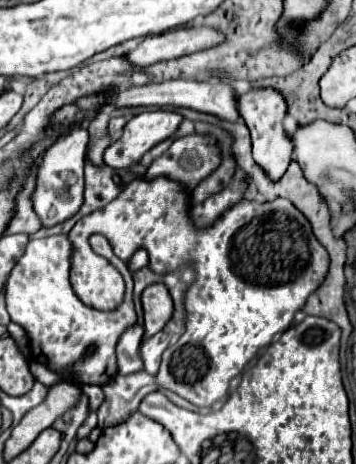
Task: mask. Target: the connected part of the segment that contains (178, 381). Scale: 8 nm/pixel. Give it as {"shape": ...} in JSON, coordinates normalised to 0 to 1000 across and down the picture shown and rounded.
{"shape":[[[376,384],[376,388],[348,405],[348,414],[343,414],[326,431],[315,431],[315,435],[309,435],[303,444],[292,444],[287,453],[270,453],[270,457],[236,466],[236,470],[219,474],[213,487],[197,496],[197,504],[191,504],[191,513],[197,513],[197,522],[202,522],[197,608],[202,608],[202,621],[208,621],[213,638],[219,638],[242,659],[253,659],[253,664],[270,664],[270,668],[320,668],[320,664],[331,664],[337,651],[343,651],[343,638],[348,638],[348,603],[343,603],[343,595],[331,591],[331,582],[326,582],[298,556],[264,547],[264,539],[253,534],[253,526],[247,526],[247,539],[253,539],[253,552],[247,552],[242,513],[253,513],[258,504],[287,504],[287,509],[298,509],[303,522],[309,522],[309,530],[320,534],[320,547],[326,547],[326,552],[371,552],[388,534],[410,534],[416,547],[421,547],[427,582],[433,582],[433,586],[449,586],[449,591],[455,591],[455,586],[492,582],[508,571],[539,569],[539,573],[551,578],[551,608],[545,608],[539,621],[528,621],[528,629],[522,629],[522,711],[517,711],[517,720],[500,728],[494,741],[483,741],[483,746],[472,746],[472,750],[461,754],[449,797],[444,797],[438,810],[427,810],[427,823],[444,832],[444,841],[461,836],[461,841],[494,845],[500,853],[511,853],[517,862],[528,862],[534,871],[545,871],[545,875],[562,879],[562,875],[596,875],[607,862],[629,858],[629,853],[640,849],[646,819],[652,819],[663,806],[680,802],[680,793],[708,776],[708,767],[725,759],[725,750],[753,746],[781,720],[792,720],[792,716],[815,703],[826,677],[854,664],[865,638],[910,608],[910,595],[921,591],[921,543],[916,543],[916,534],[888,517],[888,509],[876,504],[876,487],[865,483],[860,466],[854,466],[815,431],[781,427],[781,431],[747,435],[747,440],[719,440],[719,435],[702,435],[702,431],[680,431],[680,435],[669,435],[663,444],[652,444],[646,453],[635,453],[635,457],[618,466],[618,474],[601,478],[596,491],[584,491],[584,496],[551,496],[551,491],[539,487],[534,470],[528,470],[528,453],[534,453],[534,448],[528,448],[528,444],[534,444],[528,427],[534,427],[534,418],[528,418],[500,392],[483,392],[483,388],[472,388],[472,384],[466,384],[466,388],[461,388],[461,384],[438,384],[438,388],[427,388],[427,392],[410,392],[404,384]]]}

